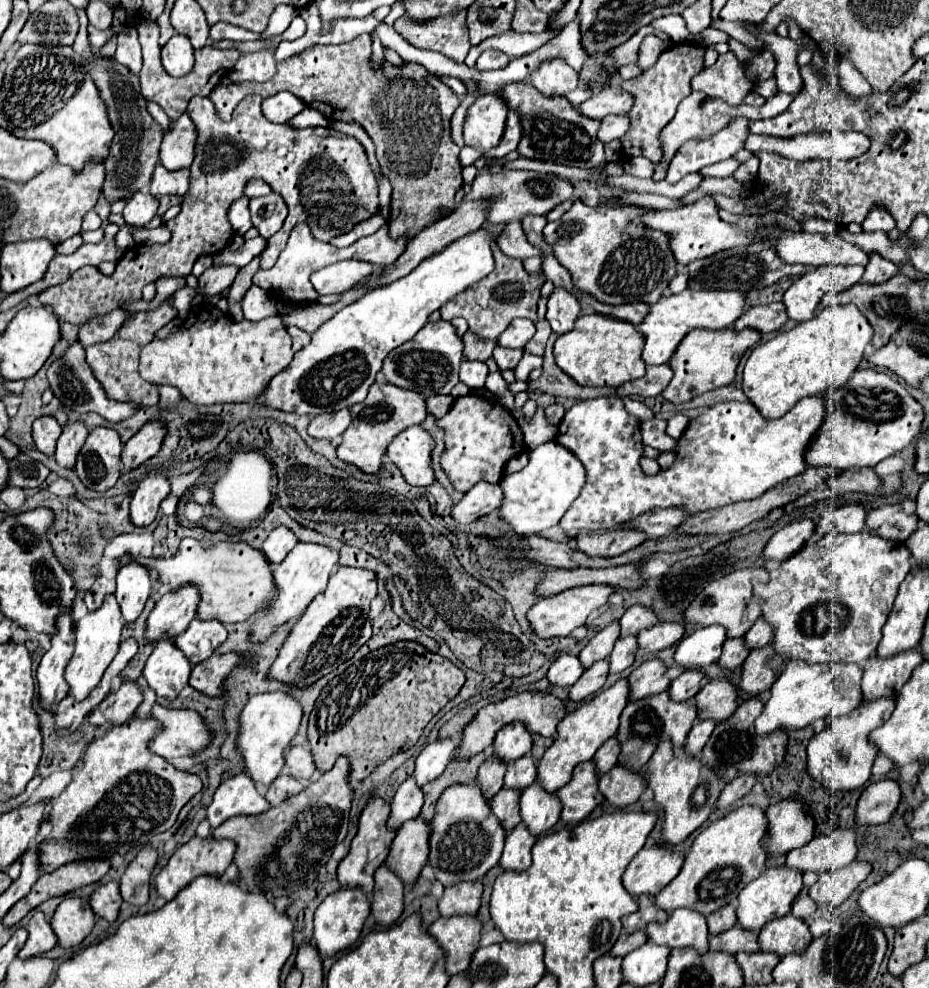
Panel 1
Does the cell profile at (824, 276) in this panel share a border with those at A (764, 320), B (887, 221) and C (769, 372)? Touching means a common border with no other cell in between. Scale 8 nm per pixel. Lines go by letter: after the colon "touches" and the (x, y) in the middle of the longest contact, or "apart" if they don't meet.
A: touches (786, 310)
B: apart
C: touches (812, 318)

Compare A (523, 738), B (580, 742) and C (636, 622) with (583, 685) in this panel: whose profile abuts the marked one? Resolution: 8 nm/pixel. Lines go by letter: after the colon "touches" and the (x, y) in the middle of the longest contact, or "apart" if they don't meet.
A: apart
B: touches (591, 696)
C: apart

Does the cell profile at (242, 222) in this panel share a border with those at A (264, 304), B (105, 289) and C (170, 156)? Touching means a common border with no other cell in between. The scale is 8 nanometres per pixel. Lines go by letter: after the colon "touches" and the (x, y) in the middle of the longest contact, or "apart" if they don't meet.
A: apart
B: touches (228, 218)
C: apart

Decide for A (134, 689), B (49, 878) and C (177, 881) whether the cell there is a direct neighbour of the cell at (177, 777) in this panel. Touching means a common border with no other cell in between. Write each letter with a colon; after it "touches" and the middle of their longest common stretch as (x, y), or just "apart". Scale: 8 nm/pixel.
A: touches (125, 721)
B: touches (75, 861)
C: apart

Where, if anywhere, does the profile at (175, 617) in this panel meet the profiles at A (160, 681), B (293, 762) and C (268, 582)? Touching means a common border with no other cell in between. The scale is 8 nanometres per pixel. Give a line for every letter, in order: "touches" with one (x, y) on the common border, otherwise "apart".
A: touches (164, 633)
B: apart
C: touches (199, 594)

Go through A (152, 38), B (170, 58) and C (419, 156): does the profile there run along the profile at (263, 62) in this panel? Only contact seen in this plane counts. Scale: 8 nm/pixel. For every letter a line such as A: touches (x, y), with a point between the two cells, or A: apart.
A: touches (233, 66)
B: apart
C: touches (259, 81)

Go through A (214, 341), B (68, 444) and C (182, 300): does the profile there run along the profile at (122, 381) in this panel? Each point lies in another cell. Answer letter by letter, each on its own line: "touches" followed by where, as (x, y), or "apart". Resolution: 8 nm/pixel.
A: touches (139, 363)
B: apart
C: touches (173, 307)

